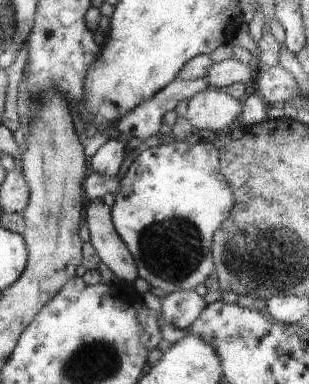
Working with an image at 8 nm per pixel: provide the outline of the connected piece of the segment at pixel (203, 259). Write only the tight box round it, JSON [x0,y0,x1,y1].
[113,141,235,295]

